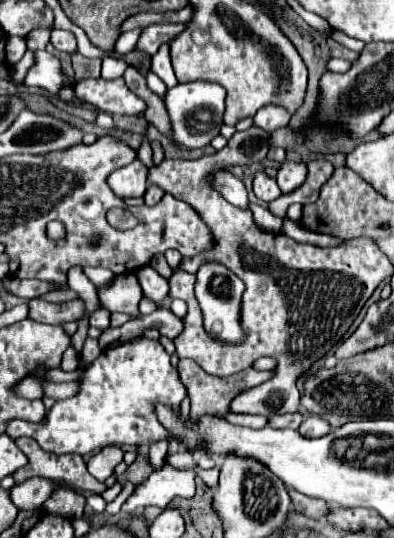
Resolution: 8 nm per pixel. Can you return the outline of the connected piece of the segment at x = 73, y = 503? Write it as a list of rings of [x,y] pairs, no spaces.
[[[60,488],[44,502],[44,510],[50,514],[78,518],[82,514],[82,494],[68,488]]]

